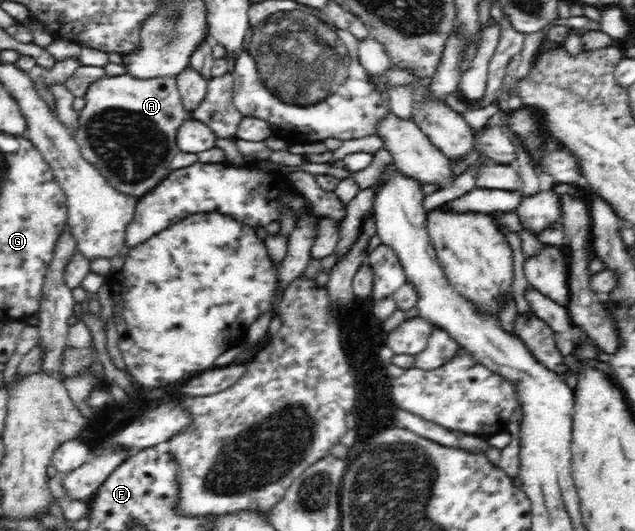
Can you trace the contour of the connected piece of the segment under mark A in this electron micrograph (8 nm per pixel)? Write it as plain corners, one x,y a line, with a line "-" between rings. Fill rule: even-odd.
128,73
116,76
106,75
91,82
83,98
85,106
78,111
79,121
73,130
73,138
79,144
84,161
94,165
112,189
139,198
148,191
152,191
169,176
172,172
170,164
181,152
176,143
178,129
191,118
183,107
176,79
169,76
134,78

